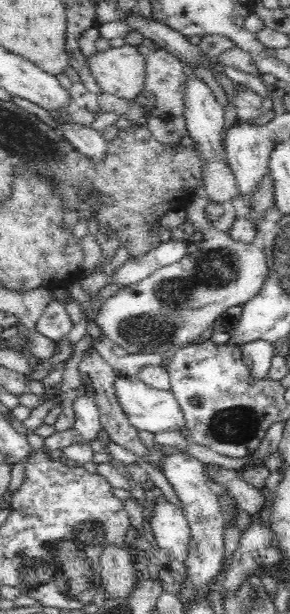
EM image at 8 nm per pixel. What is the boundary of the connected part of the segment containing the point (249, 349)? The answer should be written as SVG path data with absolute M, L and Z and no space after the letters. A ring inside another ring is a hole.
M251 341L241 347L244 363L247 365L251 378L269 382L268 374L272 367L274 349L267 341Z

